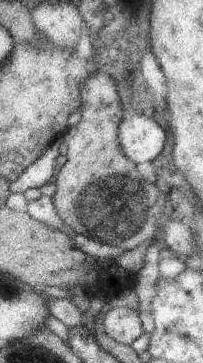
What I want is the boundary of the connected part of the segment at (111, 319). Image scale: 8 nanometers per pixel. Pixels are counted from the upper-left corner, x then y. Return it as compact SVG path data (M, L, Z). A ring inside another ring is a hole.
M112 307L105 312L102 324L104 332L122 345L130 345L143 333L137 311L128 307Z

